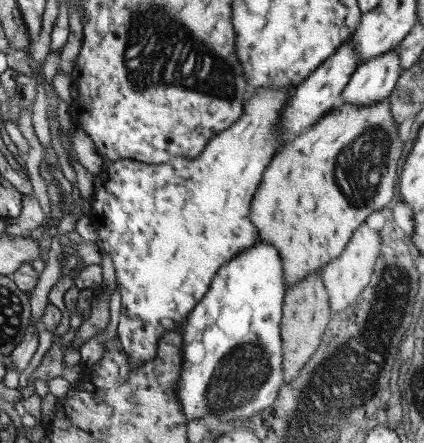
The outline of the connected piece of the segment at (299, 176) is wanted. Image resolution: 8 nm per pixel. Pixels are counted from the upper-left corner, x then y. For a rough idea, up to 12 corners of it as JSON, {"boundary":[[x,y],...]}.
{"boundary":[[388,99],[272,156],[248,217],[285,289],[393,197]]}

